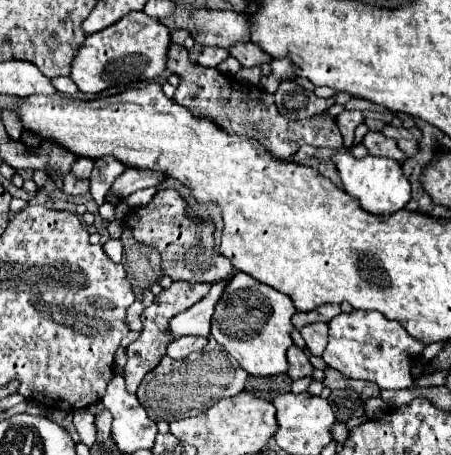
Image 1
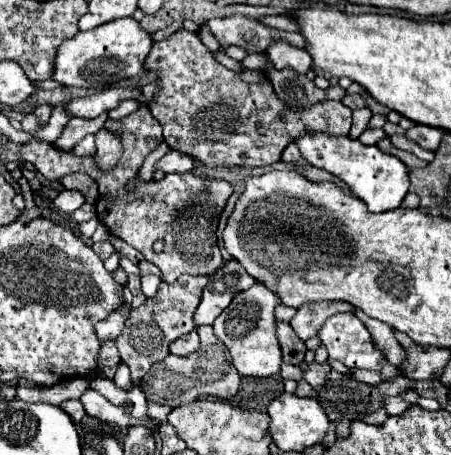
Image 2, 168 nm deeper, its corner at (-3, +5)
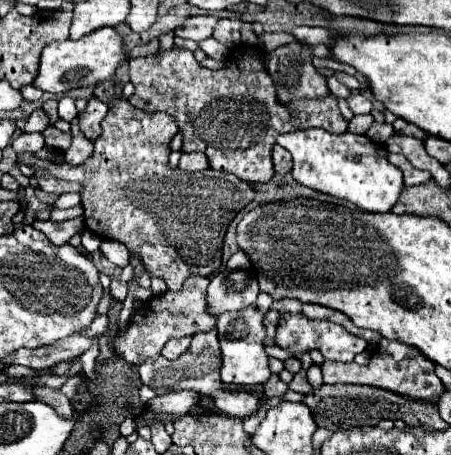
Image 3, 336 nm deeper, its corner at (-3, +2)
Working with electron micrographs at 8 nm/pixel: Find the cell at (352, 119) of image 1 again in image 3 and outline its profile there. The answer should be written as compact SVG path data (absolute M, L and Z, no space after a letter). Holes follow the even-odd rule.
M354 115L354 117L350 119L350 127L348 127L348 131L350 131L350 133L364 135L364 133L370 129L372 123L374 123L372 115Z

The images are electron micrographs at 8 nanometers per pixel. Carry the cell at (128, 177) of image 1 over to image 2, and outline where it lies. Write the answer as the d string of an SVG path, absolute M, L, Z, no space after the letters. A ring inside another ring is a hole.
M170 150L166 156L162 156L162 160L156 164L156 168L162 168L166 174L170 172L186 172L186 170L192 170L196 166L194 158L192 156L186 156L186 154L180 154L176 150Z

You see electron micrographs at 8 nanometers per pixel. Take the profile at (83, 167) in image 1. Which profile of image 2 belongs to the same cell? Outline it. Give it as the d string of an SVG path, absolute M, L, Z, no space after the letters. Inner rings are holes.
M86 136L86 138L82 138L82 140L72 148L72 154L74 154L74 156L86 156L86 154L92 154L92 152L96 152L94 136Z

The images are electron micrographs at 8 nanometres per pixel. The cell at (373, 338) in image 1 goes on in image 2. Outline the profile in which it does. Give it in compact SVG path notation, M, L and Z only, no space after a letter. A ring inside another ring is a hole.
M334 314L330 316L318 336L328 350L328 356L340 360L348 368L380 370L380 360L384 354L374 348L370 332L354 314Z

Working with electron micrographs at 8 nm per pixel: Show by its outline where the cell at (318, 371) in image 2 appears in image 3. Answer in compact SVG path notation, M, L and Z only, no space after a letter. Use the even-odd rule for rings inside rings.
M304 369L302 371L298 371L296 375L294 375L294 379L292 379L292 383L288 385L292 391L298 391L298 393L310 393L312 391L312 385L308 383L308 379L306 379L306 373L304 373Z

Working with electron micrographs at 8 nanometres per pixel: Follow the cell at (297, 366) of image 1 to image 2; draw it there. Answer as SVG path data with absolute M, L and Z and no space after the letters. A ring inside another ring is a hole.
M278 320L278 328L276 328L278 332L278 344L280 344L280 348L282 348L282 360L284 362L288 362L288 364L294 364L294 366L298 366L298 364L302 364L302 360L304 360L304 354L306 354L306 346L304 346L304 342L296 336L296 332L292 330L292 326L290 326L290 322L282 322L282 320Z

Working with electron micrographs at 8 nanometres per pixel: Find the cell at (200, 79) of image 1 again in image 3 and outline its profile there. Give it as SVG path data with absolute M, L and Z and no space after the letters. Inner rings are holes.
M234 47L226 59L226 69L222 71L202 67L192 51L184 49L168 49L130 59L134 95L128 101L148 113L164 111L172 115L184 135L184 153L202 151L212 169L234 173L246 183L266 183L274 175L272 147L280 133L310 127L346 133L348 121L342 117L336 97L280 103L272 77L260 63L260 53L262 49L258 47Z

